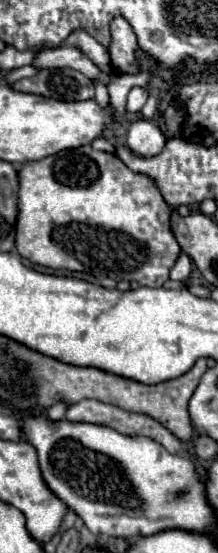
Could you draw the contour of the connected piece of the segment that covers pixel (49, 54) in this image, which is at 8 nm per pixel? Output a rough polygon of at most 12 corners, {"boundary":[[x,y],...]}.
{"boundary":[[60,45],[40,51],[40,69],[70,67],[90,79],[108,77],[78,49]]}

